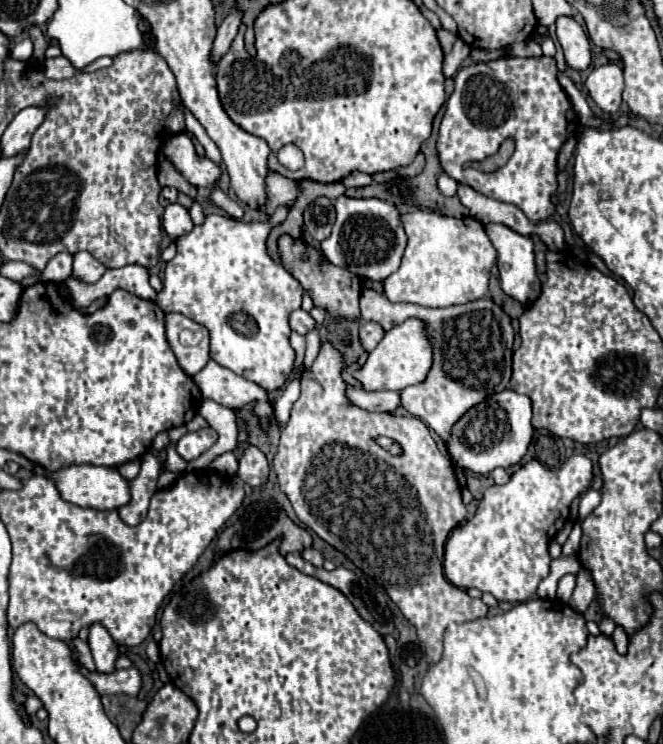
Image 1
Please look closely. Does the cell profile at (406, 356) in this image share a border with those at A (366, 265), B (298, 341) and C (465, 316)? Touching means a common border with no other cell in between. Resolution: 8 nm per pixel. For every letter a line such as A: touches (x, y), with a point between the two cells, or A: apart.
A: apart
B: apart
C: touches (429, 342)

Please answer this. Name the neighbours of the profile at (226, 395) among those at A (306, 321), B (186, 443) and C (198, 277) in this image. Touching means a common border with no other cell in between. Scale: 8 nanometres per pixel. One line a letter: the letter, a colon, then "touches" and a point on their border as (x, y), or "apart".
A: apart
B: apart
C: touches (239, 375)

